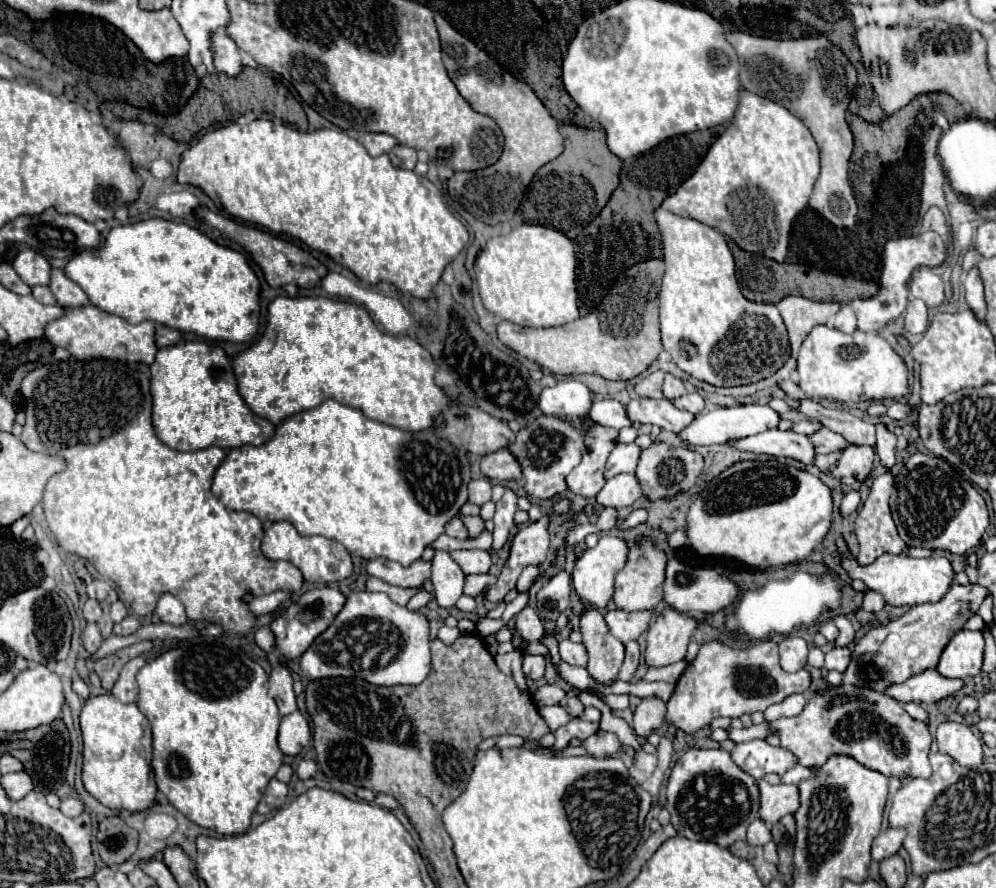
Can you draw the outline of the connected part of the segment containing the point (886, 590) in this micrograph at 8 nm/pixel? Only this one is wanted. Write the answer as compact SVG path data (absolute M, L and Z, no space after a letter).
M842 537L836 539L836 549L840 553L840 565L848 573L850 579L860 579L868 589L878 591L888 605L904 607L904 605L918 605L918 603L936 603L940 601L954 581L952 565L946 557L926 557L914 559L908 555L890 555L884 553L876 557L870 565L860 565L856 557L848 551L848 545Z

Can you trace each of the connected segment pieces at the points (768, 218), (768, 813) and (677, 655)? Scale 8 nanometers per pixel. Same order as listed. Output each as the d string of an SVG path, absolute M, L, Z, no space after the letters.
M742 89L736 115L728 129L712 143L696 173L686 179L674 195L664 199L662 207L680 217L690 217L718 229L748 253L760 253L768 259L784 263L792 221L802 209L806 209L818 173L820 157L810 129L782 105Z
M764 779L758 781L760 789L760 819L764 823L776 823L784 815L796 811L800 807L798 787L796 785L770 785Z
M666 607L656 623L652 623L648 629L648 645L644 651L646 665L664 667L684 659L688 641L696 627L698 621L692 615Z

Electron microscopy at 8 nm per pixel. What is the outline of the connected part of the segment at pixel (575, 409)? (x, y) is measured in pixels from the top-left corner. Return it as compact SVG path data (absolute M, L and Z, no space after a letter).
M564 379L554 387L544 389L540 393L538 403L544 415L554 415L564 419L584 417L592 407L592 393L584 383L576 379Z

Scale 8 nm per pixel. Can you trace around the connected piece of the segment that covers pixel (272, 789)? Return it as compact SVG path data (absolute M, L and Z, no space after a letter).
M272 779L268 783L268 789L266 789L262 801L258 803L256 811L260 815L268 815L268 813L280 809L284 805L284 801L286 801L286 795L288 795L288 785L282 783L282 781L278 781L278 779Z

